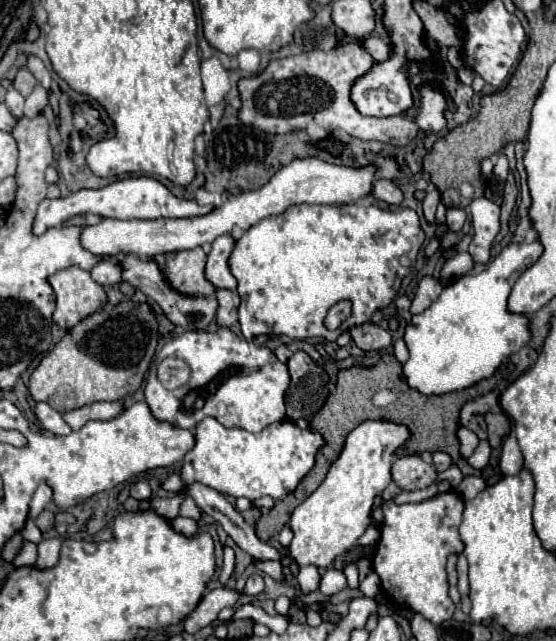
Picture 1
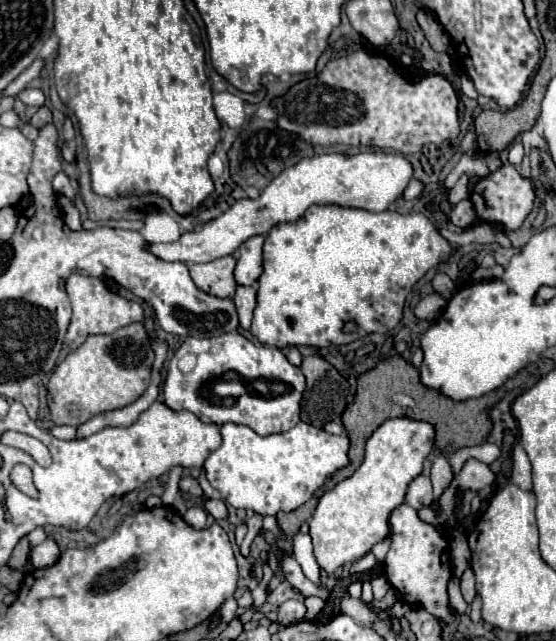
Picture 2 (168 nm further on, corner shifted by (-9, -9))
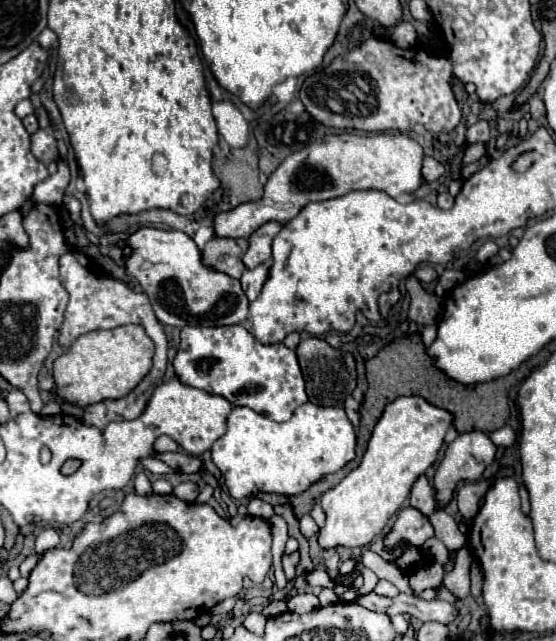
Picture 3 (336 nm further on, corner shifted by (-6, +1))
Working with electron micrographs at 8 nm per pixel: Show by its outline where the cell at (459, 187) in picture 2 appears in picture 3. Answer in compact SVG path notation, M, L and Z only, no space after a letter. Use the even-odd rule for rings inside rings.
M474 142L474 144L470 144L470 148L464 154L464 164L470 164L470 162L476 162L478 158L482 158L486 154L486 148L488 148L486 142Z

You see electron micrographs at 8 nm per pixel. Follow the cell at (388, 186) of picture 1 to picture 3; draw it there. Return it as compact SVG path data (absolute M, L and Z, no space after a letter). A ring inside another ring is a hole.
M426 156L426 160L424 160L424 168L422 168L422 174L424 174L424 180L426 180L426 182L434 182L438 176L444 174L444 166L442 166L436 158Z

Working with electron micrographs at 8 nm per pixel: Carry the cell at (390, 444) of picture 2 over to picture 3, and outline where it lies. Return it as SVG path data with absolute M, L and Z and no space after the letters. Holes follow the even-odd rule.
M400 396L390 402L374 426L362 464L320 500L326 512L326 526L318 534L320 546L368 546L370 540L384 530L390 516L404 506L418 476L422 476L438 460L438 452L444 446L444 436L452 422L452 412L430 404L422 396Z

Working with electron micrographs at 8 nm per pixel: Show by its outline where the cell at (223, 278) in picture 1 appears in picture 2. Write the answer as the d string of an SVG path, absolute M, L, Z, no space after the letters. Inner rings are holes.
M253 236L247 242L239 246L235 252L237 266L235 266L235 278L241 286L253 286L257 278L261 276L261 246L265 236Z

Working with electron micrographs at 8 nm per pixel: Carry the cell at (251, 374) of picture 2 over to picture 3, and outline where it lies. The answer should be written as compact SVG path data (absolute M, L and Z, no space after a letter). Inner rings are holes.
M242 324L182 328L174 370L184 384L222 394L234 406L248 406L276 422L286 422L298 406L308 402L296 352L284 344L260 344Z

